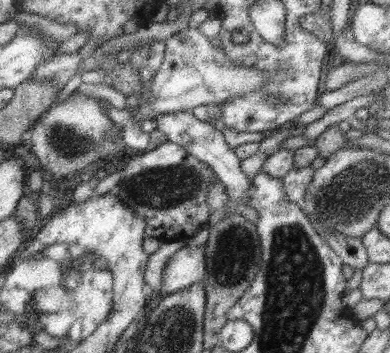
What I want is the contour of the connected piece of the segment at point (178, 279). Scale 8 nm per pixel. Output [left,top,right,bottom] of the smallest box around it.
[160,245,205,295]

